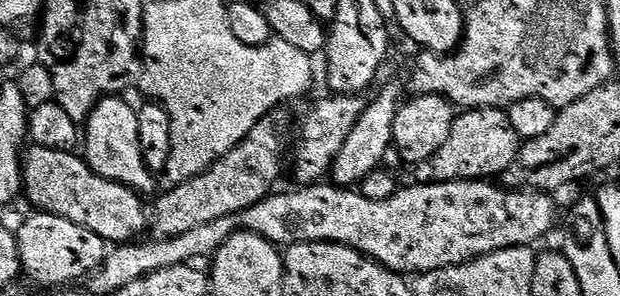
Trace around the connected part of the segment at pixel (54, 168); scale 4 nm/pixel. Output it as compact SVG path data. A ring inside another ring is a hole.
M38 146L31 150L22 159L22 187L37 208L66 217L98 233L109 244L127 244L135 231L145 230L150 215L144 212L145 200L131 187L96 174L79 154Z

